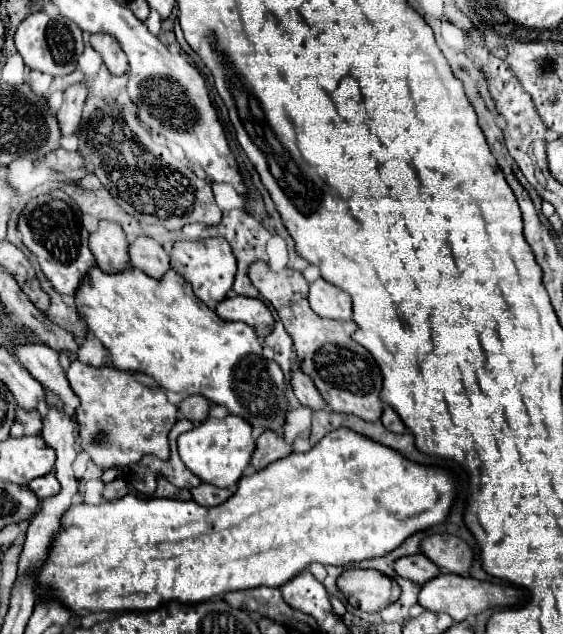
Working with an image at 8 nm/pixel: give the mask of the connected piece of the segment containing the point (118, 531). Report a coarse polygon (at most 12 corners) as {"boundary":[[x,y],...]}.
{"boundary":[[340,427],[196,501],[78,503],[76,615],[282,587],[446,521],[448,469]]}

